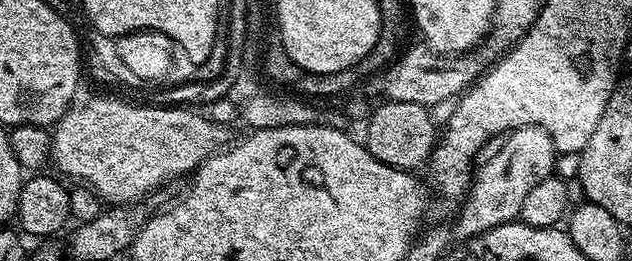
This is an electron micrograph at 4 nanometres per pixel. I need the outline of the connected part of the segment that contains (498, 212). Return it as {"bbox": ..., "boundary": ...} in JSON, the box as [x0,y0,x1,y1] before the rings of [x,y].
{"bbox":[452,127,558,245],"boundary":[[[519,127],[517,131],[507,132],[498,153],[475,168],[468,194],[459,204],[460,216],[452,225],[453,240],[463,245],[498,225],[519,220],[523,199],[534,185],[538,185],[538,181],[553,174],[552,166],[556,159],[558,152],[552,145],[552,138],[540,127]]]}

